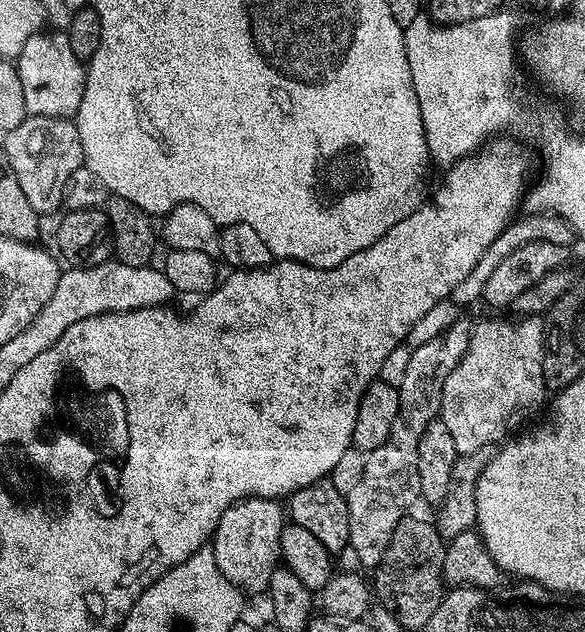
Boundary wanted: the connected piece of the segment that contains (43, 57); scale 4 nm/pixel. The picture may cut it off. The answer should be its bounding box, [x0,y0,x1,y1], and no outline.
[16,30,87,117]

